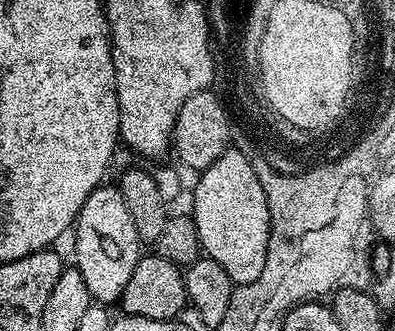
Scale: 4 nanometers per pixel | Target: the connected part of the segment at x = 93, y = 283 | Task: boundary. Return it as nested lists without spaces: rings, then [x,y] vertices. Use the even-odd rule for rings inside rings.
[[[102,183],[89,192],[75,222],[77,238],[73,241],[73,253],[77,256],[75,268],[83,275],[90,298],[97,303],[120,302],[127,279],[131,279],[131,271],[135,271],[143,256],[143,242],[135,231],[131,211],[127,211],[127,203],[123,203],[120,188],[109,184]]]

